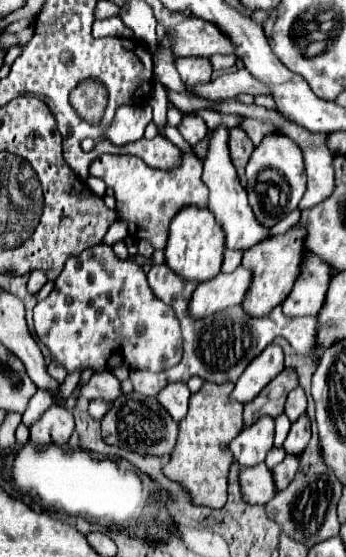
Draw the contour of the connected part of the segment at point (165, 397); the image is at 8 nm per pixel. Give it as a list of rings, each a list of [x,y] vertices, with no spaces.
[[[172,383],[166,389],[162,389],[162,393],[158,393],[160,405],[168,409],[174,421],[180,421],[186,415],[188,399],[190,399],[190,391],[186,383]]]

